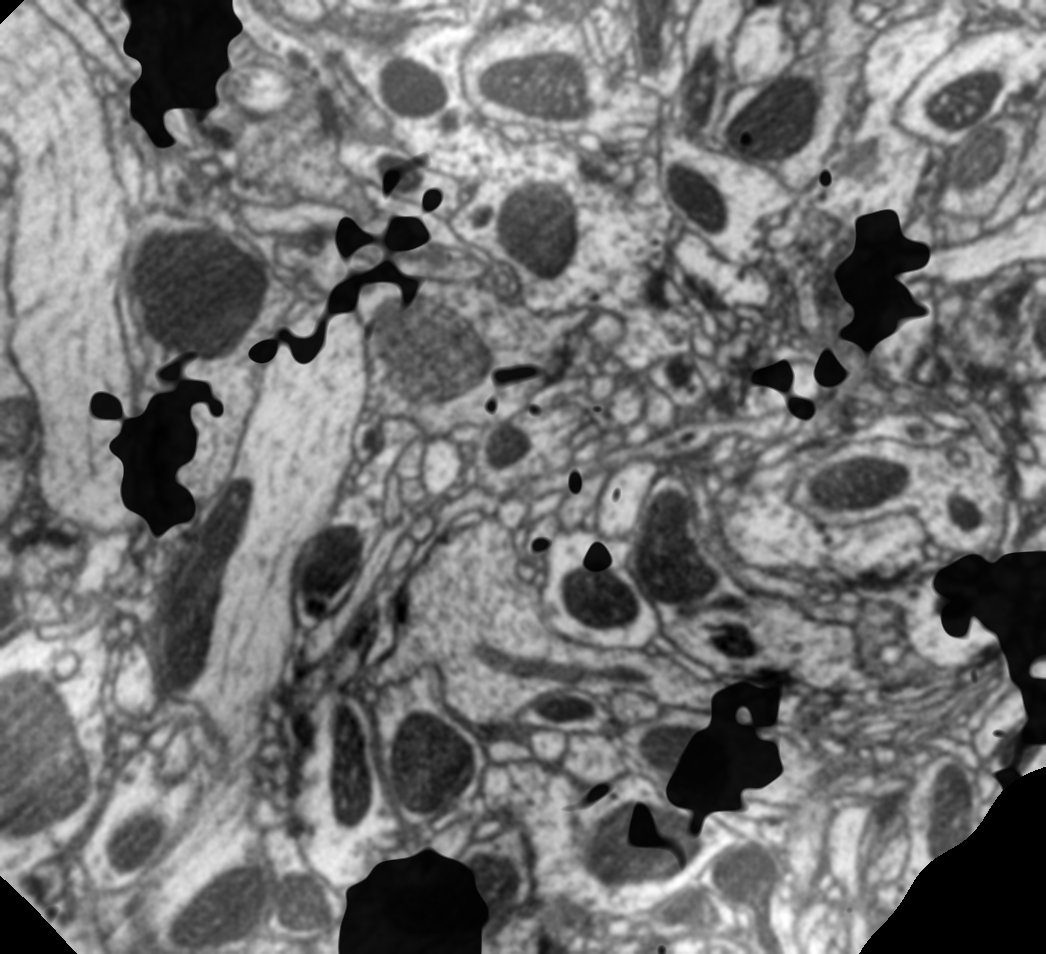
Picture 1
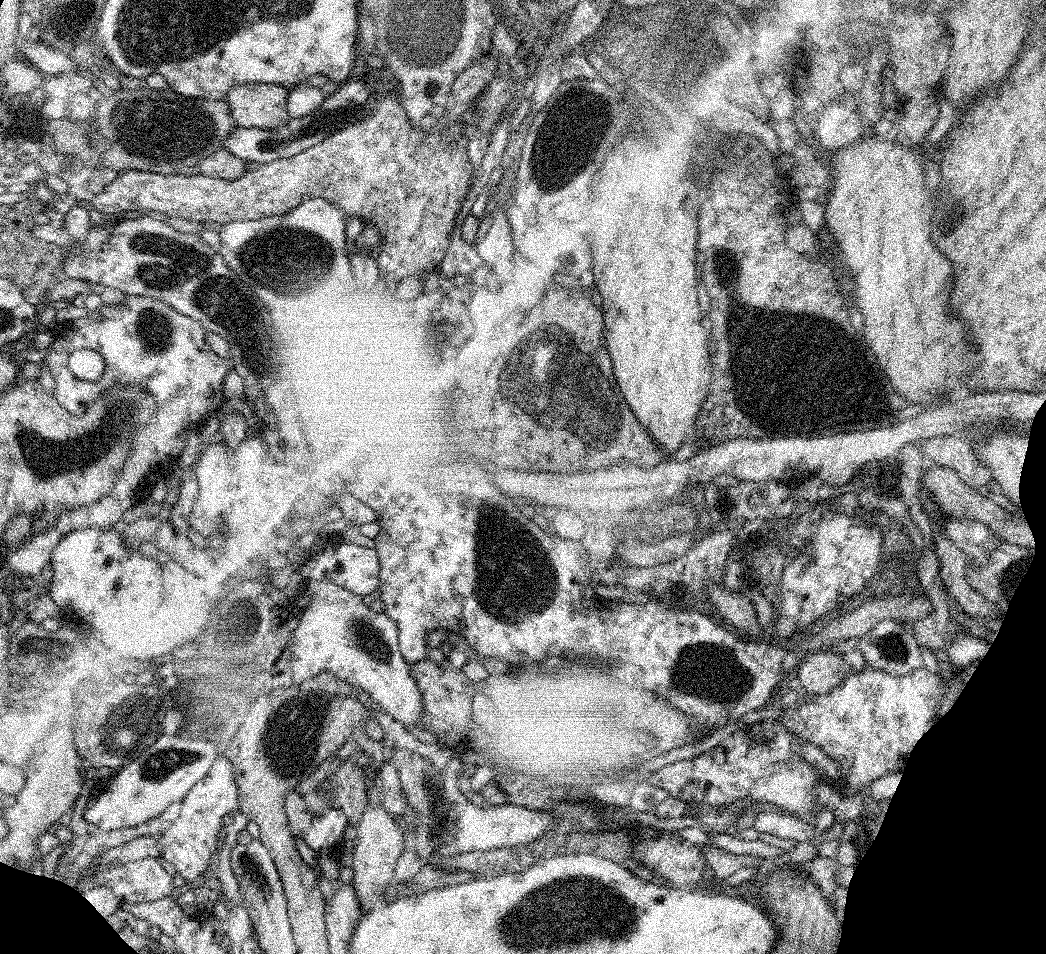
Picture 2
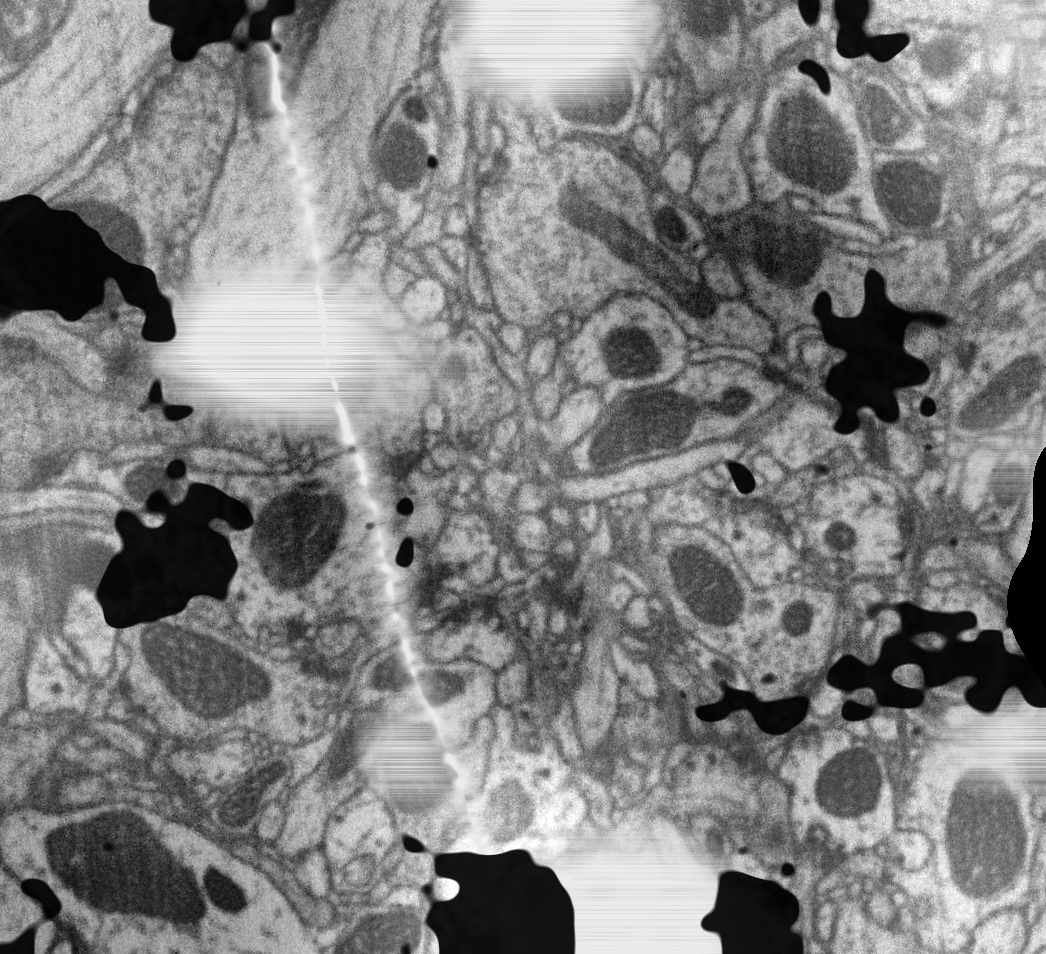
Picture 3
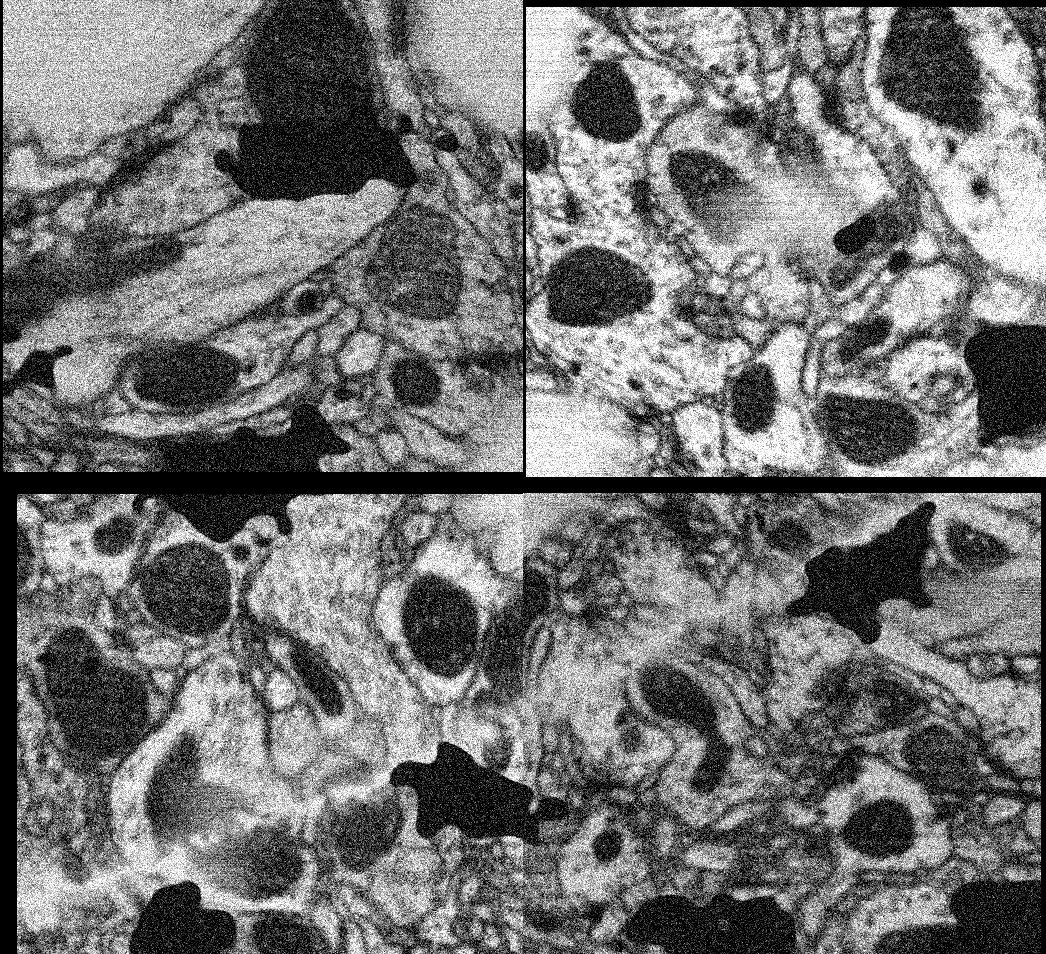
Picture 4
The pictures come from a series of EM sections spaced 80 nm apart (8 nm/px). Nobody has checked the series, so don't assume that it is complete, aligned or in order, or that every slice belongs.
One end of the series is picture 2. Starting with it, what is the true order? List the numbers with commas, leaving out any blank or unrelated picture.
2, 4, 1, 3

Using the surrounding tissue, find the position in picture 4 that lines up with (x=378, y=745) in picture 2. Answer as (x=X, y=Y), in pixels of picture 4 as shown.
(x=841, y=341)

